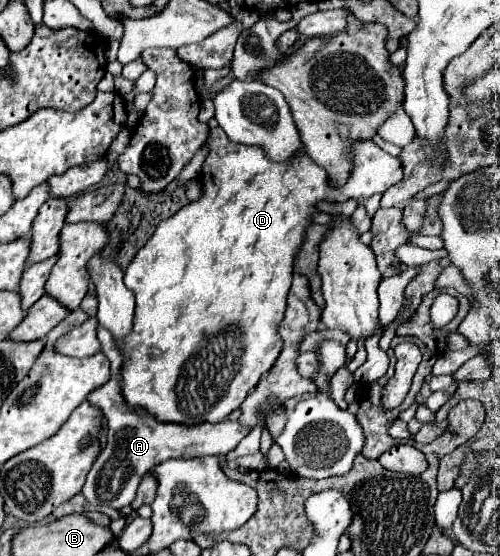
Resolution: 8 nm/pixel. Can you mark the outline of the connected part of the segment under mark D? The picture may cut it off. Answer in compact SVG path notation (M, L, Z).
M215 127L209 131L205 147L207 147L207 157L203 161L201 175L199 175L201 197L197 201L183 205L175 215L161 221L157 225L155 233L143 245L143 249L139 249L135 253L133 261L129 263L129 267L125 271L127 289L131 289L135 293L135 323L133 323L131 335L125 337L125 341L121 341L121 345L119 345L119 349L125 357L125 365L123 365L123 397L125 397L125 401L129 405L145 407L159 421L173 421L173 423L185 423L185 425L195 425L201 421L211 421L211 423L223 421L231 411L235 411L245 401L245 397L249 395L249 391L253 391L253 387L257 385L261 375L265 375L273 367L273 361L277 361L277 357L281 353L281 337L277 335L277 329L281 325L281 317L285 317L285 301L287 301L289 285L293 279L295 255L297 255L301 243L305 241L307 227L313 223L311 217L315 213L319 213L317 203L321 203L321 201L337 203L337 201L347 201L347 199L363 201L375 193L385 193L389 187L393 187L403 177L401 161L397 161L397 157L379 149L373 141L355 141L351 145L351 149L349 149L351 173L349 173L349 181L345 185L333 185L329 181L327 171L323 167L319 167L311 157L307 157L305 149L299 149L289 161L283 161L283 163L269 161L269 157L265 157L265 151L261 151L261 147L251 147L251 145L245 147L241 143L233 143L225 137L225 133L221 133L221 127Z

